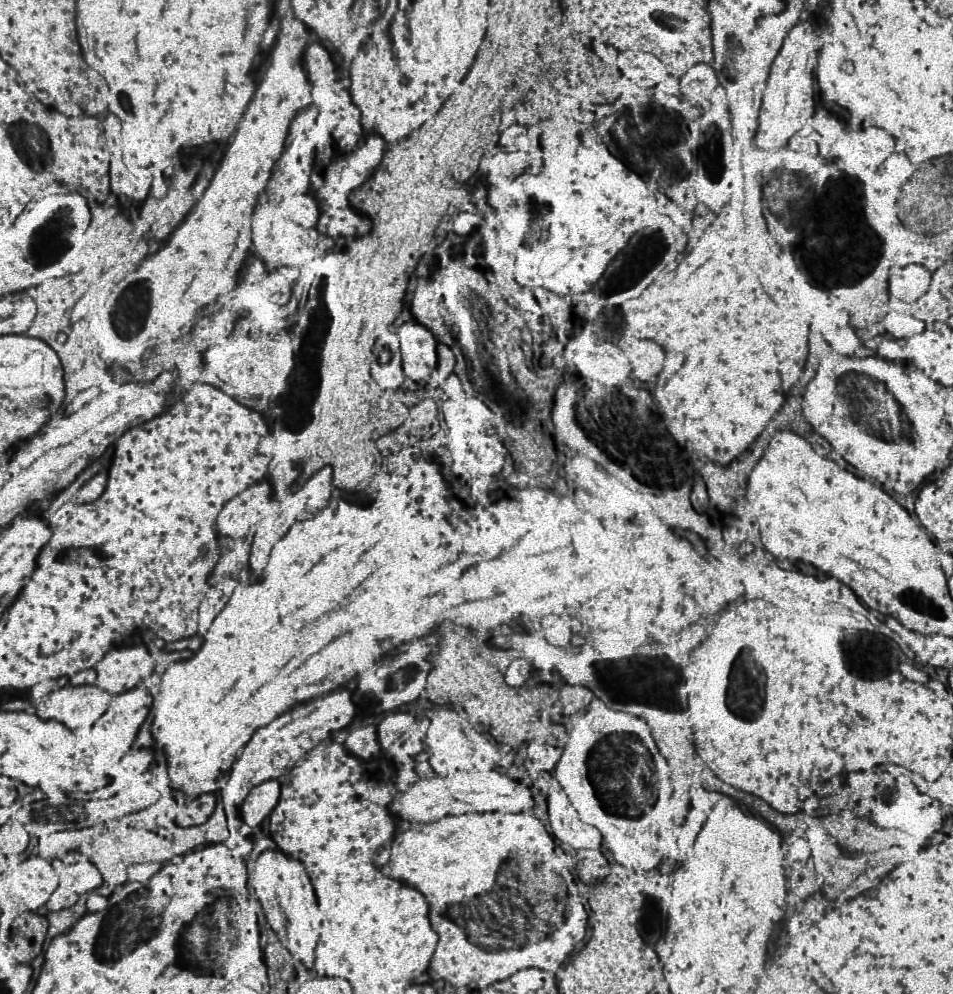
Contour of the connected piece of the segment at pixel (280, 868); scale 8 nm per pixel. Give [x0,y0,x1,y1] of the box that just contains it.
[254,850,320,968]

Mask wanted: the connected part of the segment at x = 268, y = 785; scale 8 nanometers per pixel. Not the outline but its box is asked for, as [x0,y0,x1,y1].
[240,780,280,830]

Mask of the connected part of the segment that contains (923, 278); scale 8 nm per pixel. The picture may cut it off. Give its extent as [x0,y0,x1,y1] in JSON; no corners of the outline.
[888,264,932,302]

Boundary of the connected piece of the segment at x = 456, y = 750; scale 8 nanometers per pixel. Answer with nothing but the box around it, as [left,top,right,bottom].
[424,710,472,776]

